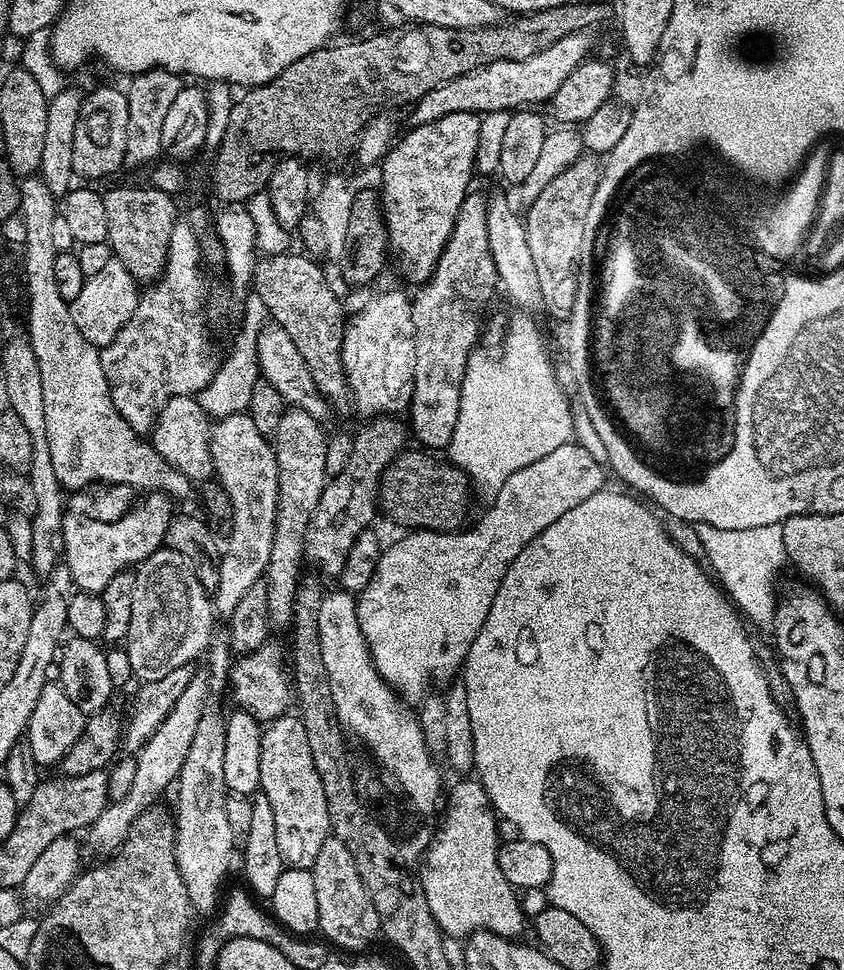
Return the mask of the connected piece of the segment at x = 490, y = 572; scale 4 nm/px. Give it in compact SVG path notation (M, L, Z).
M480 519L473 523L473 528L469 532L465 530L455 531L436 531L428 528L416 528L408 530L401 540L396 540L388 549L381 551L375 560L375 568L372 577L369 579L368 585L362 589L355 597L356 613L358 614L358 626L364 635L364 641L368 644L368 652L372 655L374 666L378 670L378 674L391 688L396 689L397 693L405 701L420 700L424 696L424 691L431 686L432 680L436 684L447 685L453 679L452 675L459 673L464 666L464 660L468 656L470 646L474 646L474 638L478 638L478 634L482 630L482 626L486 622L486 614L490 614L490 606L494 602L494 594L498 594L498 586L500 583L496 580L496 572L506 574L507 568L504 567L504 536L492 526L492 524L483 524Z

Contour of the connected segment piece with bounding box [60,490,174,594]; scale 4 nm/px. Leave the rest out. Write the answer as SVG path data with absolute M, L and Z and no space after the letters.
M152 490L137 508L129 507L115 518L86 516L82 512L71 512L63 517L60 532L64 535L62 560L67 564L72 583L79 591L103 593L106 582L114 574L139 566L150 554L154 554L165 543L168 527L174 515L173 497L166 492Z

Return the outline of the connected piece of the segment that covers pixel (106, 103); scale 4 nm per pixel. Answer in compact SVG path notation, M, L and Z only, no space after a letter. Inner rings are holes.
M96 88L85 95L81 102L76 129L74 130L73 170L77 177L85 176L85 181L96 182L103 176L112 176L124 164L126 138L128 137L128 97L116 88Z

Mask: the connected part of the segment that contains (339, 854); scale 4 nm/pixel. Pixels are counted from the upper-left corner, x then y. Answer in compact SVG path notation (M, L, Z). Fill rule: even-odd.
M329 835L328 840L322 842L322 850L318 850L318 858L314 858L310 871L314 878L314 894L318 898L319 931L324 932L325 941L333 945L336 943L340 948L364 948L375 936L381 935L378 910L374 908L374 902L362 882L362 874L358 874L354 854L346 850L346 845L337 836Z

